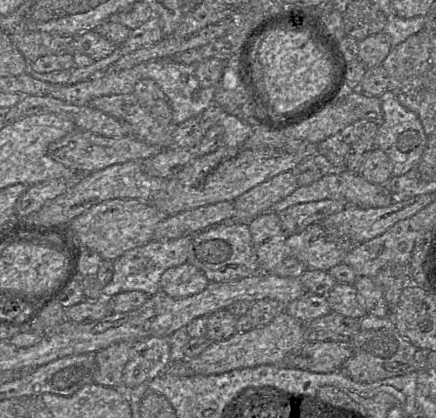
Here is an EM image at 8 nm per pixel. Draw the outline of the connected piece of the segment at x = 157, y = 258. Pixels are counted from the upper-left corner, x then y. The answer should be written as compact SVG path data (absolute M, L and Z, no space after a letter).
M185 236L169 241L151 240L147 244L131 249L113 260L114 273L111 281L102 288L102 297L111 298L119 293L128 291L142 291L148 296L160 290L162 274L171 267L187 262L188 247L193 236Z

